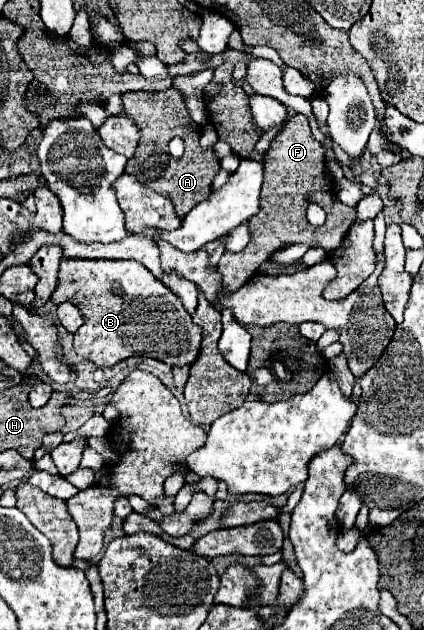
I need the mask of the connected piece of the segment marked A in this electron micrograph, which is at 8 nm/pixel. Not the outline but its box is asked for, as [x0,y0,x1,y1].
[123,90,219,218]

